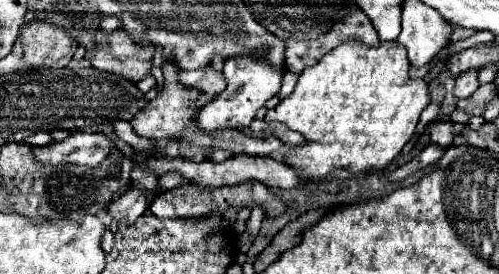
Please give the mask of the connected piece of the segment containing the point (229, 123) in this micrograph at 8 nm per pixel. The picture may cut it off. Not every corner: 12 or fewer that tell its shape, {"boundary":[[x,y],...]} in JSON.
{"boundary":[[258,58],[224,62],[226,88],[192,118],[202,132],[244,130],[280,92]]}

